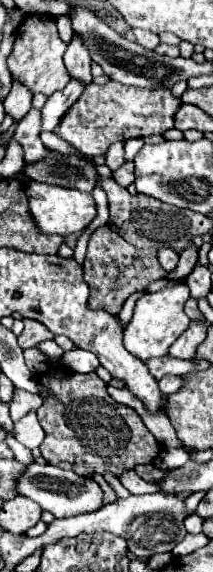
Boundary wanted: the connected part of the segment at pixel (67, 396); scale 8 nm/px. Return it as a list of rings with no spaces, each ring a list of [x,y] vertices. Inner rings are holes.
[[[52,367],[40,381],[54,393],[54,397],[44,399],[44,405],[38,409],[38,421],[46,431],[40,445],[46,463],[70,469],[86,479],[92,479],[96,473],[120,477],[126,469],[152,463],[162,453],[160,443],[146,429],[140,415],[134,409],[116,403],[106,393],[106,383],[96,373],[66,375],[66,371]]]

